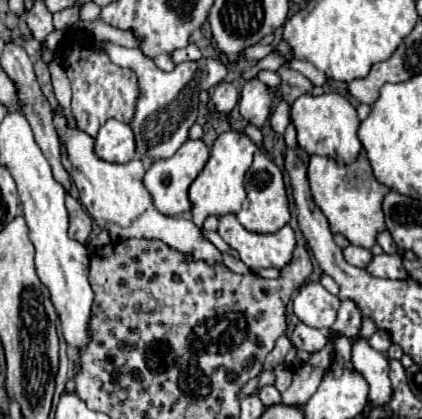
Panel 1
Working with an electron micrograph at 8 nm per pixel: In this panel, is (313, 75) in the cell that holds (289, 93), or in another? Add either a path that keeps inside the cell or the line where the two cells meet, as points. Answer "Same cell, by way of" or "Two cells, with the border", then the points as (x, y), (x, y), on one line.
Two cells, with the border (285, 65), (288, 66), (288, 68), (301, 72), (315, 86)

